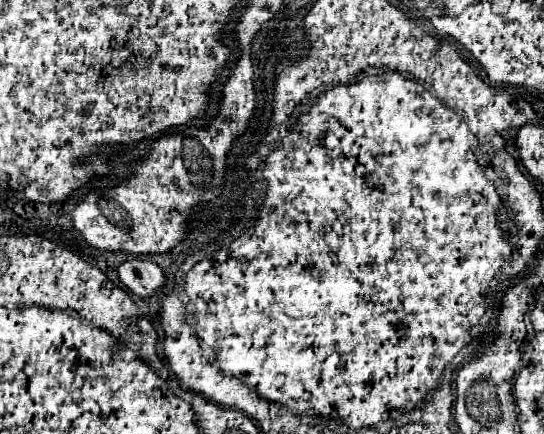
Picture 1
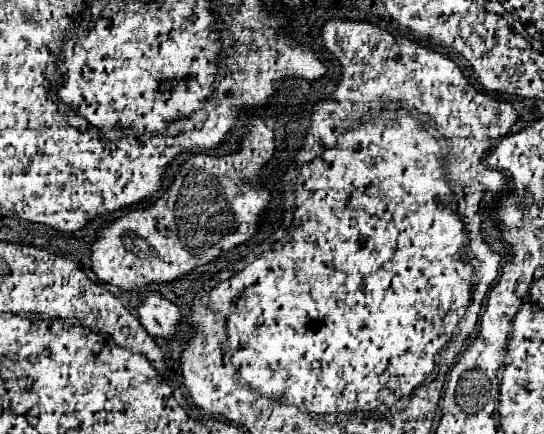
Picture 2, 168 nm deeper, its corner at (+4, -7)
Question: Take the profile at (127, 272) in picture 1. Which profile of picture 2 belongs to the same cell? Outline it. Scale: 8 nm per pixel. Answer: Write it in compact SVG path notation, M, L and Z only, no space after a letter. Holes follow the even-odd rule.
M145 293L139 307L139 321L151 333L151 337L173 339L181 313L177 305L165 301L159 293Z

